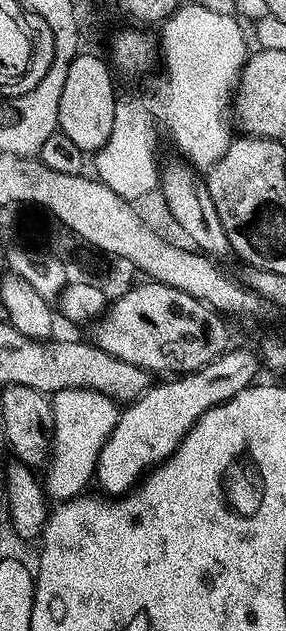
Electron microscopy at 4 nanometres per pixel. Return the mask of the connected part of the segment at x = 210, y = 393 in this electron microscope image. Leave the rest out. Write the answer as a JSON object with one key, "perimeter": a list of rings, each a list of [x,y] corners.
{"perimeter":[[[245,347],[232,349],[193,373],[162,380],[165,382],[159,385],[152,384],[120,412],[109,439],[100,451],[95,470],[96,482],[99,481],[108,496],[118,497],[130,492],[145,472],[177,449],[202,414],[233,398],[239,391],[248,389],[258,378],[256,376],[261,372],[258,352]]]}

